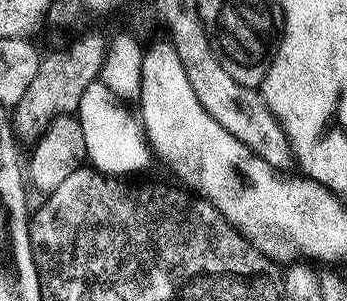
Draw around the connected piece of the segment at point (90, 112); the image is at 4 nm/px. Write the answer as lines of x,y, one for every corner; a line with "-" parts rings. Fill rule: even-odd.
100,80
93,82
83,92
75,117
81,121
85,158
92,169
106,176
137,174
149,166
151,145
138,115
128,105
114,96

